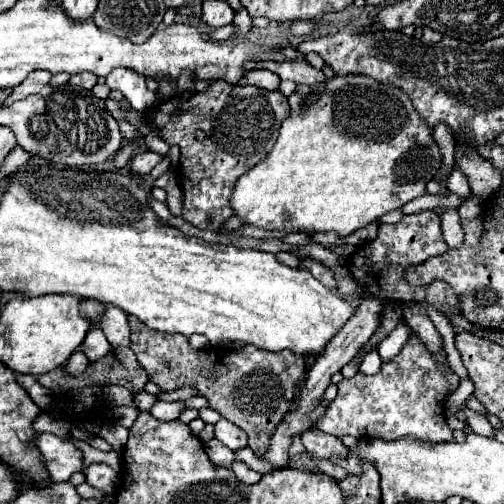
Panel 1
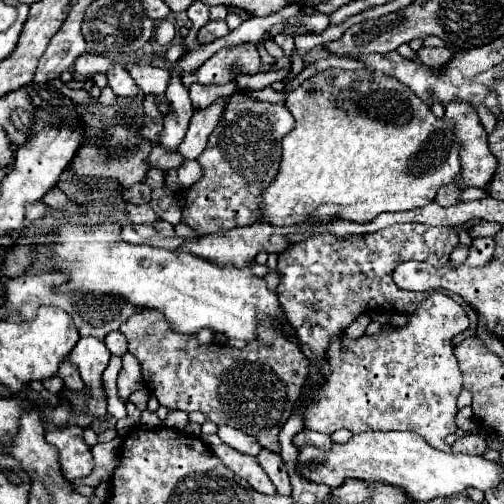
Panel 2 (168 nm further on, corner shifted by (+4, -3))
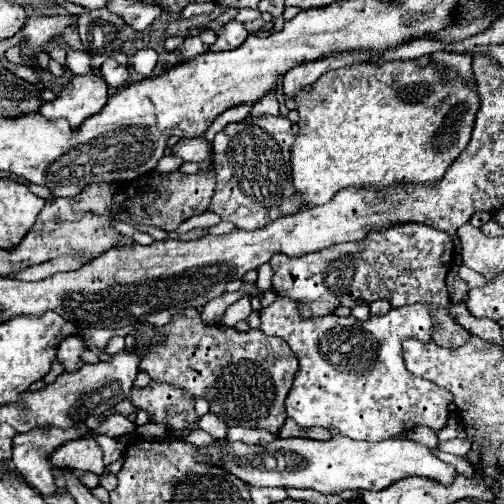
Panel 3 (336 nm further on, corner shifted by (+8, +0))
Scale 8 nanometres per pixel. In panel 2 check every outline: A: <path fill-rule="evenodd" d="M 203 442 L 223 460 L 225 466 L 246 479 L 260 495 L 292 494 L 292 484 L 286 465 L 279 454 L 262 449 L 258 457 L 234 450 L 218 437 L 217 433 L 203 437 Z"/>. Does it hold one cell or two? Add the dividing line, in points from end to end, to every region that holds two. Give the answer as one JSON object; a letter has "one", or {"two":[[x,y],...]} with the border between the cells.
{"A":{"two":[[257,457],[257,462],[277,492]]}}

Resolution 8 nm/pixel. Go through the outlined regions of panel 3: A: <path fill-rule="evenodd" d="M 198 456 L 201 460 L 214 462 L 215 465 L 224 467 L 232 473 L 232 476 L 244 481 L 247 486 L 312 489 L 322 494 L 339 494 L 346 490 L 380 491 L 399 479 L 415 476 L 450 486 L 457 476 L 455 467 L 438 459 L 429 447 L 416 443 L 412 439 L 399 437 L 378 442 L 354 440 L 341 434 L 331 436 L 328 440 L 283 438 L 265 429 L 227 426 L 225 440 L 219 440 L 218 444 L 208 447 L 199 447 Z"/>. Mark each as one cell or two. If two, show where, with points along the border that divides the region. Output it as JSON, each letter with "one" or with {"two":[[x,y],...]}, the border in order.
{"A":{"two":[[275,436],[270,442],[265,444],[248,444],[225,440]]}}

